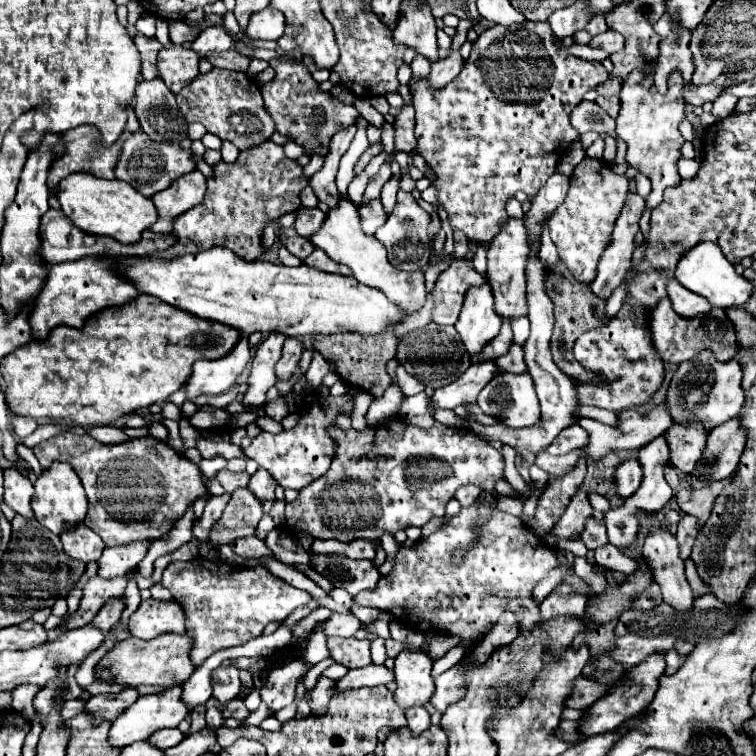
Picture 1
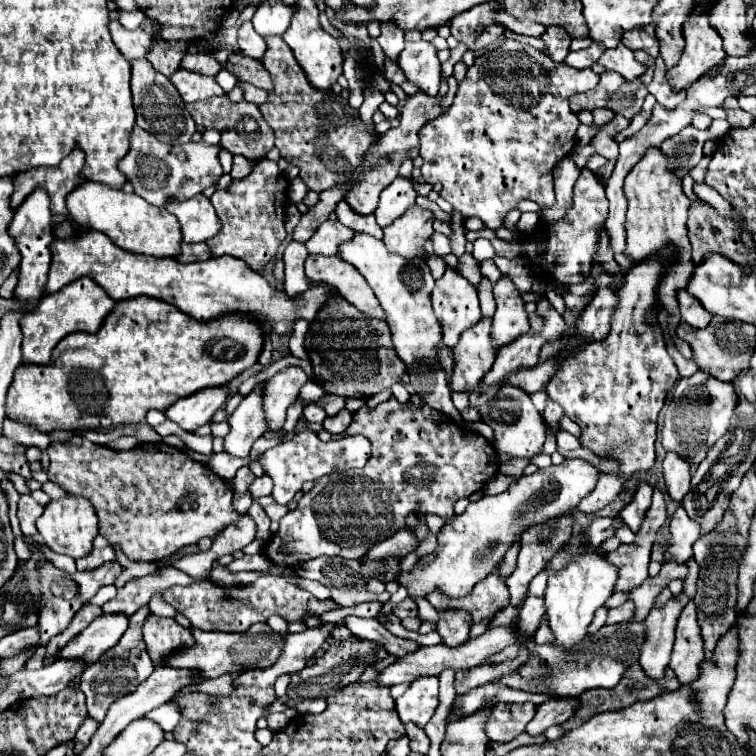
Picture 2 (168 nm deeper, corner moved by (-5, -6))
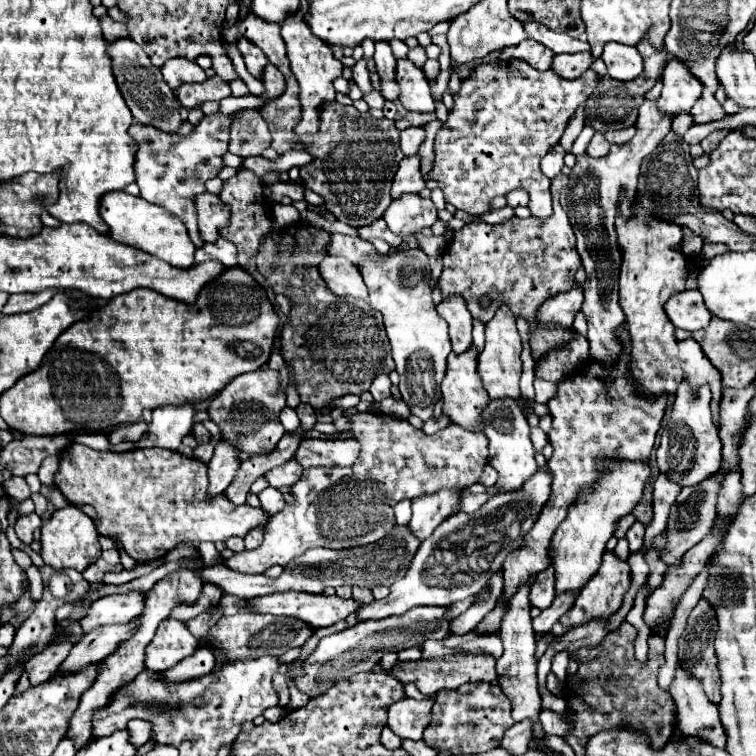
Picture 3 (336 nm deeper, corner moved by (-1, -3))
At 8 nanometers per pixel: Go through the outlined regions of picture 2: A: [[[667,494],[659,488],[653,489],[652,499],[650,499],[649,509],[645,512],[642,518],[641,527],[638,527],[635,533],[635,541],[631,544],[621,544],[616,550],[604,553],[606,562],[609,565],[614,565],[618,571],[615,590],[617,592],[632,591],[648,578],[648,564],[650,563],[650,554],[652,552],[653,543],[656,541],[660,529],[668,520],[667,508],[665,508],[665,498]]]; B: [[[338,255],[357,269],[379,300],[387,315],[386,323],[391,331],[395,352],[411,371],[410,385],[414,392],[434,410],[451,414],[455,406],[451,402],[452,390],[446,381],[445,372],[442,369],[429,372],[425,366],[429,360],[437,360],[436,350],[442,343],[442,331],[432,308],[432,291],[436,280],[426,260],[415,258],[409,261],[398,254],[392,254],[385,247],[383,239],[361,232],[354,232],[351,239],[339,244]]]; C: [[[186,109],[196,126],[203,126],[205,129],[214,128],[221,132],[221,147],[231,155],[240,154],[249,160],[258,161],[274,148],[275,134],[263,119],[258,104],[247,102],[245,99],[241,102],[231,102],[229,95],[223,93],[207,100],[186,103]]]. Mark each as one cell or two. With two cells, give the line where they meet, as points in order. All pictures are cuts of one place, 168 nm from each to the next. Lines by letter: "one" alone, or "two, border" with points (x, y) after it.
A: one
B: one
C: one

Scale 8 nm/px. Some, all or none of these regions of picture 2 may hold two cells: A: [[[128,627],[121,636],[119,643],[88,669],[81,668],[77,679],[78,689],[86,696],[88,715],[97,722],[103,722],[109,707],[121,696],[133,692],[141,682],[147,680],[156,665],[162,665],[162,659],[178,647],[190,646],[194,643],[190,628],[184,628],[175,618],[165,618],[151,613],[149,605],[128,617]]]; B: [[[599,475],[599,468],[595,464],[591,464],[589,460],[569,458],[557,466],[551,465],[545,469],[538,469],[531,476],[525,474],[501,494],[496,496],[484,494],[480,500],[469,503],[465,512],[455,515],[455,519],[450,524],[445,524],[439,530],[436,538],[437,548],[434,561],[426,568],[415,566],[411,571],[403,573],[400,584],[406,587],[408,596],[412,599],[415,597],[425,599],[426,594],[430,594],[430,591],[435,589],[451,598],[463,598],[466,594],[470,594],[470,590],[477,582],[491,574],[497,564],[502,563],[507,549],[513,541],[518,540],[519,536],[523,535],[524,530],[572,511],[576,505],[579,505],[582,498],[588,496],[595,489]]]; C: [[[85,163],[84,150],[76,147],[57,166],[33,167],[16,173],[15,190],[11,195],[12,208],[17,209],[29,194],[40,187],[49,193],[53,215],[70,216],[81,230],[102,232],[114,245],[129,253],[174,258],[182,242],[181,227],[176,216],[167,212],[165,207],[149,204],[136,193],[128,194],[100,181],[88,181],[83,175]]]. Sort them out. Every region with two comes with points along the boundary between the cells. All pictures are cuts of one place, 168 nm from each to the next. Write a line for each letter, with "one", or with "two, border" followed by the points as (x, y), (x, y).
A: two, border (150, 612), (142, 623), (141, 637), (144, 641), (146, 652), (155, 665)
B: one
C: two, border (87, 181), (83, 181), (66, 197), (65, 204), (68, 215)

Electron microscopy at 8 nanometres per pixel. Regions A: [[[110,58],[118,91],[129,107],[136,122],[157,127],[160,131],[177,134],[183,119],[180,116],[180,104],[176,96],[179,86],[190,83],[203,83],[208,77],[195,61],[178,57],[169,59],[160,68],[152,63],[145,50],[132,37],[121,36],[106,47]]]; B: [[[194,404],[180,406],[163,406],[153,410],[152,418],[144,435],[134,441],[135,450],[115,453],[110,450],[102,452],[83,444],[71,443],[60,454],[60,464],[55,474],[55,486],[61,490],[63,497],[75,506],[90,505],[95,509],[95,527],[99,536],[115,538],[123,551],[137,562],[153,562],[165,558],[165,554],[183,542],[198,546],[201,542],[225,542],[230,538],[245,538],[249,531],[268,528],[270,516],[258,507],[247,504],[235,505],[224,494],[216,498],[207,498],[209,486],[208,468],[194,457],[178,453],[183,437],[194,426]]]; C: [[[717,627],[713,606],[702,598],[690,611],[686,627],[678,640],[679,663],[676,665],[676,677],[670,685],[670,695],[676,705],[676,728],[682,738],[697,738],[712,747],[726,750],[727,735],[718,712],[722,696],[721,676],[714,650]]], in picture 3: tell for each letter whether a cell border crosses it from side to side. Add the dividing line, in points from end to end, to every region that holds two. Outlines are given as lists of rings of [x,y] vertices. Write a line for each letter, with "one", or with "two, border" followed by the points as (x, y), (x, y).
A: two, border (160, 68), (159, 70), (164, 82), (175, 92)
B: two, border (135, 450), (137, 448), (159, 447), (176, 451)
C: two, border (679, 662), (688, 673), (701, 683), (701, 689), (708, 700), (717, 705)

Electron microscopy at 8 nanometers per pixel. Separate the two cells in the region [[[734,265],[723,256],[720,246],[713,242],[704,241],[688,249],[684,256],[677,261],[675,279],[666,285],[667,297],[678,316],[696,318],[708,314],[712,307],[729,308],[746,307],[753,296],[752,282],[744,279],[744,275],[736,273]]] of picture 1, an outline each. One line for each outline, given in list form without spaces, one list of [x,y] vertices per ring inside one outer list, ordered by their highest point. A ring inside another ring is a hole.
[[[704,241],[688,249],[688,252],[677,261],[675,279],[690,292],[708,300],[711,306],[727,311],[729,308],[746,307],[754,292],[752,282],[745,280],[744,275],[737,274],[734,269],[734,265],[723,256],[718,244]]]
[[[676,279],[667,282],[666,292],[674,312],[684,318],[692,319],[696,316],[703,316],[708,314],[713,307],[708,300],[699,294],[690,292]]]

